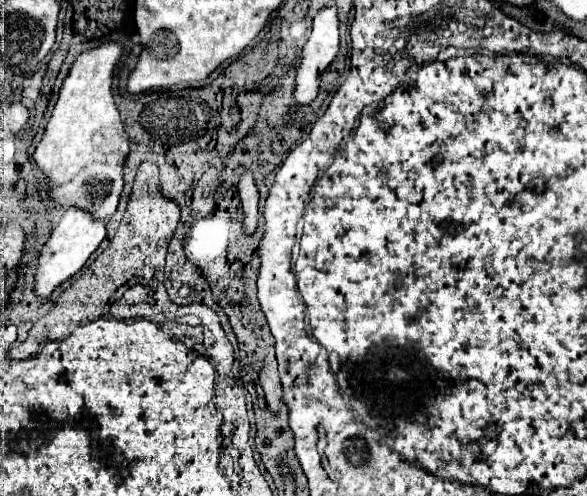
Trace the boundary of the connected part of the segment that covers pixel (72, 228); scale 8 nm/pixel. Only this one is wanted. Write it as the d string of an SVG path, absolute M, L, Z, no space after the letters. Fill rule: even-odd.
M67 209L59 221L59 225L51 231L51 237L41 249L41 255L37 259L35 269L35 285L33 293L37 297L49 297L55 287L59 287L63 281L71 279L91 257L91 253L99 247L99 243L105 239L105 223L91 217L91 213L81 209Z

